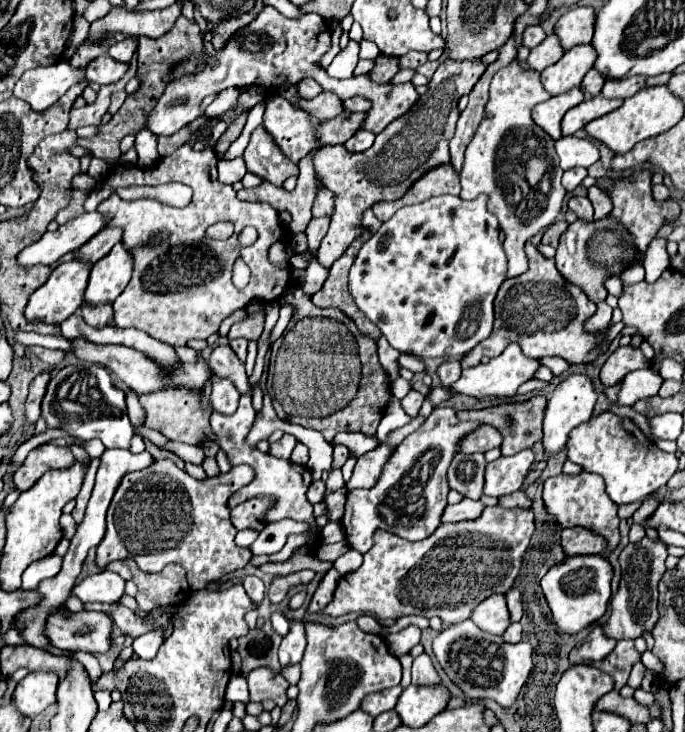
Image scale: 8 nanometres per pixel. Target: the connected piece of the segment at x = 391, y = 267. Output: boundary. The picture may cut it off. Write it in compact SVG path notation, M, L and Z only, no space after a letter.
M434 196L432 200L404 206L388 222L384 222L380 226L380 230L360 248L360 254L354 262L354 266L350 268L350 292L352 292L358 308L380 328L380 332L386 336L386 340L390 342L392 348L420 356L420 358L428 358L428 356L432 356L432 358L436 358L436 356L460 358L460 356L468 354L476 344L480 344L482 340L486 340L490 336L492 326L494 326L494 298L496 298L500 284L506 278L508 262L506 262L502 242L498 238L498 220L492 212L488 212L486 200L488 200L486 196L478 196L476 200L470 200L470 202L460 200L458 196Z

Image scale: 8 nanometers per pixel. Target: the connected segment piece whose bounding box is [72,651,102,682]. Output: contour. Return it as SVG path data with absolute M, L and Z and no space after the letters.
M77 651L73 653L72 656L83 664L83 666L85 667L89 674L91 681L96 682L102 675L102 670L99 665L99 662L97 661L96 657L93 654Z

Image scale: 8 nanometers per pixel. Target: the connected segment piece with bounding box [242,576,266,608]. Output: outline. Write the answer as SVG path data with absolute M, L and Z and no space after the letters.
M246 576L242 580L242 584L244 584L244 590L248 592L248 596L252 596L252 604L256 604L256 608L258 608L262 598L264 598L264 594L266 594L266 588L264 588L262 580L256 578L256 576Z

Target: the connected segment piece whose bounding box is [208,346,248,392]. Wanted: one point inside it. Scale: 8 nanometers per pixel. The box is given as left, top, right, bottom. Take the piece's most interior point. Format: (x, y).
(223, 361)

